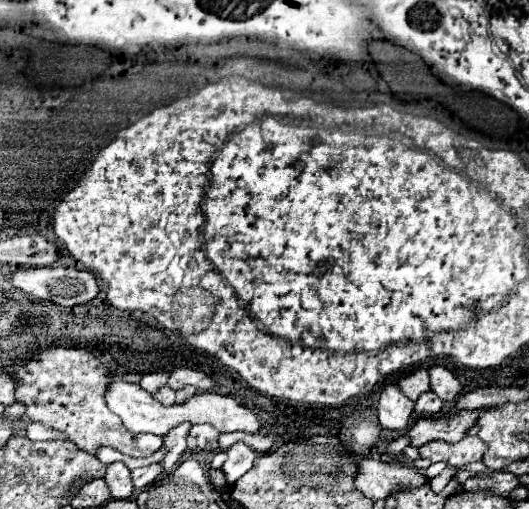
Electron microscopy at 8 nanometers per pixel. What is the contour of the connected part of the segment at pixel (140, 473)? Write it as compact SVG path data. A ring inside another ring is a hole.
M152 463L148 467L140 467L132 471L132 479L134 479L134 489L142 491L148 485L152 485L156 481L156 475L162 473L162 465L160 463Z

